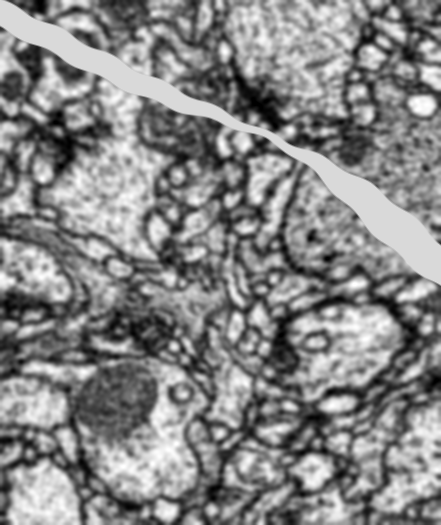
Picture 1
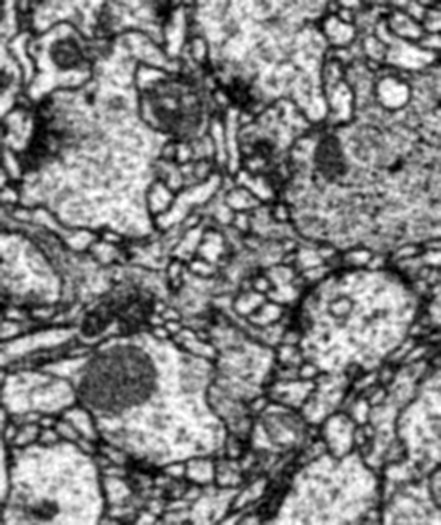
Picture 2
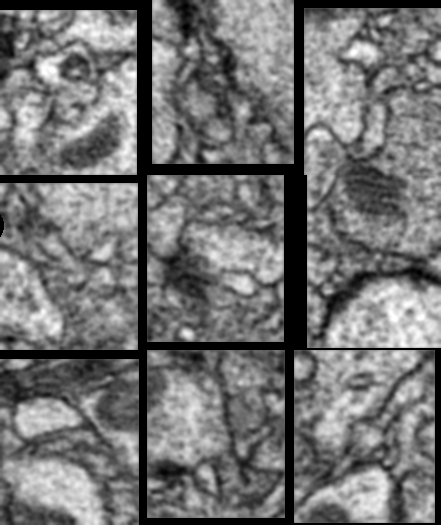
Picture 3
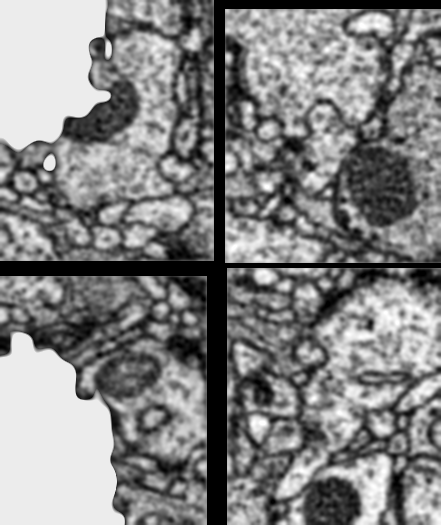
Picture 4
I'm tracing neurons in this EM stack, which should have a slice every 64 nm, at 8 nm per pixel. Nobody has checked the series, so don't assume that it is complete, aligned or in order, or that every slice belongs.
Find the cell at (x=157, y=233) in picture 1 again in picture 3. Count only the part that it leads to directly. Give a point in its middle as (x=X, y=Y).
(x=166, y=183)

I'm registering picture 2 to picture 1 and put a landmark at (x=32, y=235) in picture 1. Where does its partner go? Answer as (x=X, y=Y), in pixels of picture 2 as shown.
(x=23, y=230)

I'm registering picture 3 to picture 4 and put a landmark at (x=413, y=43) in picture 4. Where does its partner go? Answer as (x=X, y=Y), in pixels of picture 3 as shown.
(x=397, y=67)

